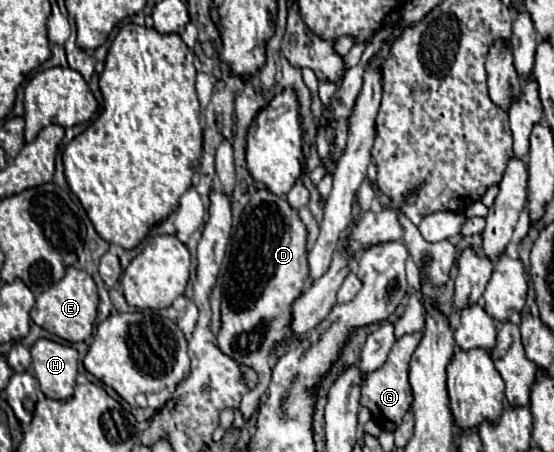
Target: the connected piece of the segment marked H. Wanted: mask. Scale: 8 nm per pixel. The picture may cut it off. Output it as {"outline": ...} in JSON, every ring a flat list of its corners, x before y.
{"outline":[[46,338,38,340,30,352,34,376,40,382,40,390,48,398,58,400,72,396,78,374,78,352,72,346]]}

